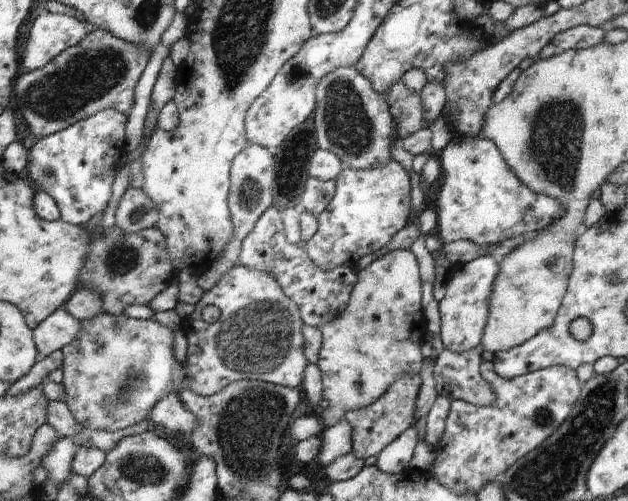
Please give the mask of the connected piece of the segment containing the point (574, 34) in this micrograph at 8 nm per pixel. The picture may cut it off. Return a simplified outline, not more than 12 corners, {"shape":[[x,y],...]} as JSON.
{"shape":[[580,25],[554,35],[557,53],[603,42],[600,27]]}

